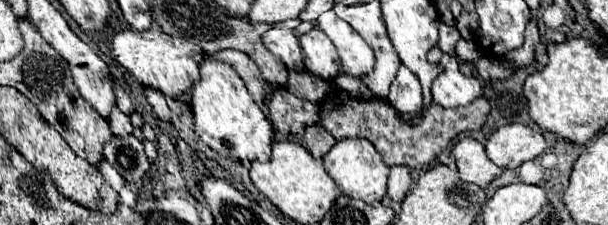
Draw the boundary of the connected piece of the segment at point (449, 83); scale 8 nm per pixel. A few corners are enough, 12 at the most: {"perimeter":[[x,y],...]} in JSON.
{"perimeter":[[442,55],[432,101],[468,105],[480,97],[476,77],[460,73],[456,55]]}

